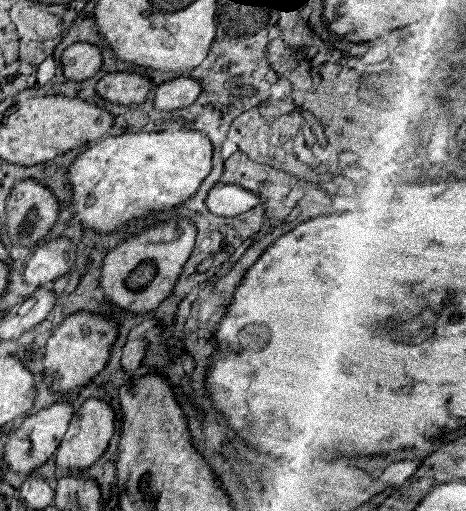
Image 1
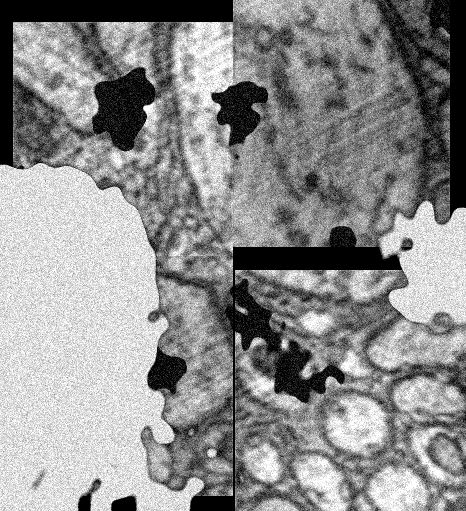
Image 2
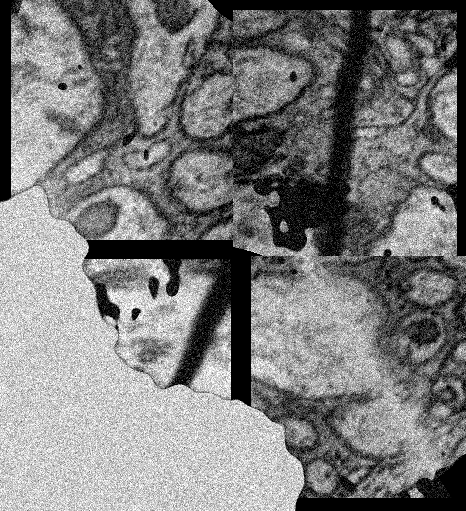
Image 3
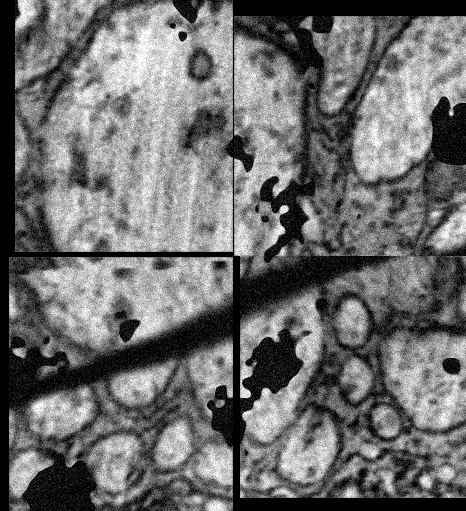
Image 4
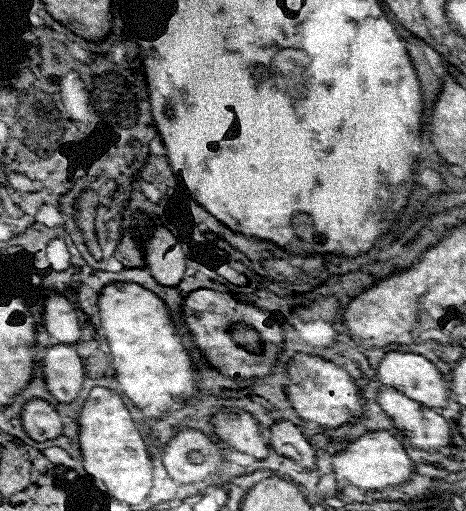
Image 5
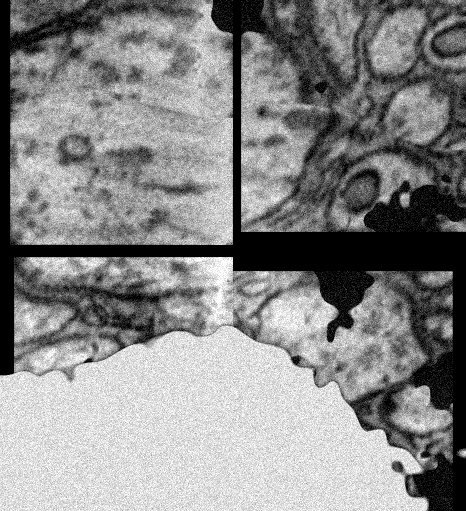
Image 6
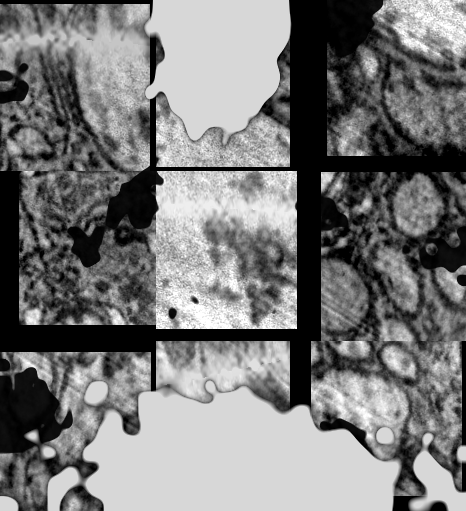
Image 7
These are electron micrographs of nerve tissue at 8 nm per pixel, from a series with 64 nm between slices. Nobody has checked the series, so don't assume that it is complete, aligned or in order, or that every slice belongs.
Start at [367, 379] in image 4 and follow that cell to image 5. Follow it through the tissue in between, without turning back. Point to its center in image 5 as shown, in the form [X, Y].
[63, 370]

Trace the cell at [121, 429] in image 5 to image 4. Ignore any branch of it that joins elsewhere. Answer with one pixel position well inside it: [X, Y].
[307, 457]

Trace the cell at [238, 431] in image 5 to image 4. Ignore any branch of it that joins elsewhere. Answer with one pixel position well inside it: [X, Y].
[173, 447]

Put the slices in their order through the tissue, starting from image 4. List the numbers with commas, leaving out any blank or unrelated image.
4, 6, 3, 2, 7, 1, 5

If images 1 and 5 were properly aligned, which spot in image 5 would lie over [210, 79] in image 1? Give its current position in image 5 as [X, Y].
[51, 295]

